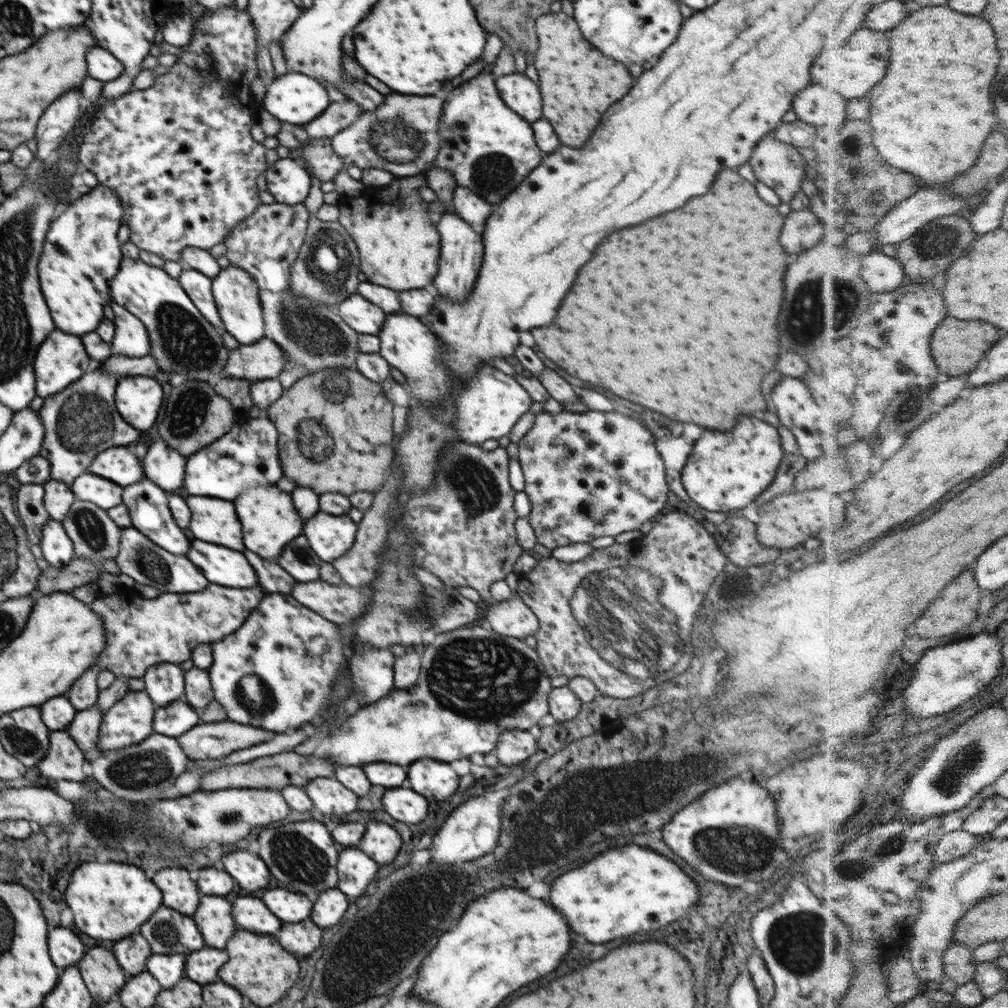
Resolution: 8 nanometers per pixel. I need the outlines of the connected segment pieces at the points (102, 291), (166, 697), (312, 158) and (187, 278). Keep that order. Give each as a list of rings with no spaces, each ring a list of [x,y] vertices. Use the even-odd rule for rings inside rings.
[[[98,184],[90,192],[76,195],[68,204],[68,209],[50,224],[44,252],[38,264],[38,274],[42,294],[52,312],[52,320],[56,328],[66,334],[82,336],[95,331],[105,318],[104,306],[110,305],[113,300],[108,280],[112,281],[118,274],[123,259],[117,236],[122,226],[122,216],[123,208],[116,193],[111,188]],[[80,272],[82,282],[90,280],[100,298],[82,298],[84,288],[80,284]]]
[[[158,663],[148,668],[143,676],[145,691],[155,707],[184,699],[184,673],[181,666],[174,663]]]
[[[312,138],[303,143],[303,154],[292,151],[291,157],[299,160],[300,157],[306,159],[306,163],[312,167],[314,176],[321,182],[334,182],[338,171],[345,168],[342,158],[334,152],[331,145],[331,138]]]
[[[183,268],[181,276],[177,279],[180,287],[190,297],[202,316],[222,335],[226,332],[225,324],[219,315],[215,298],[212,294],[212,279],[197,270]]]

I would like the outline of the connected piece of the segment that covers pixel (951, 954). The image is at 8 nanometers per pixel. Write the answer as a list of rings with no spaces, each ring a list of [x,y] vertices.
[[[955,941],[945,953],[947,975],[958,985],[965,985],[975,980],[979,964],[974,956],[974,950]]]

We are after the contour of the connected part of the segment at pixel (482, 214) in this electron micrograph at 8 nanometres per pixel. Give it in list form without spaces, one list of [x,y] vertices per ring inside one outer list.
[[[463,186],[455,188],[451,211],[454,215],[458,215],[462,220],[465,220],[472,229],[481,233],[493,210],[492,204],[482,200],[470,189]]]

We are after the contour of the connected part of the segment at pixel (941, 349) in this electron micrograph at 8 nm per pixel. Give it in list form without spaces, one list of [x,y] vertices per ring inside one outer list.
[[[950,316],[948,320],[945,320],[939,326],[933,337],[933,353],[942,372],[947,373],[951,377],[964,374],[970,375],[986,359],[986,354],[994,348],[994,344],[1000,338],[1002,338],[1002,330],[996,328],[990,322],[984,322],[984,320],[966,322],[966,320],[958,320],[958,318]]]

